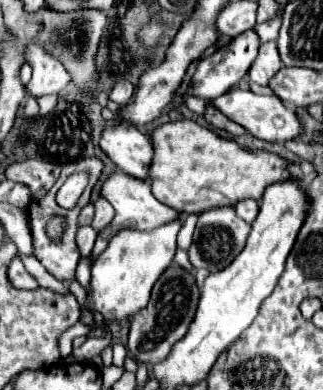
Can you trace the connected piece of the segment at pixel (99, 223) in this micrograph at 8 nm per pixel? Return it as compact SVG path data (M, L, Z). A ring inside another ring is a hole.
M97 188L93 190L93 196L91 196L91 198L95 198L95 200L93 200L93 206L95 206L95 218L93 218L91 226L93 226L95 230L103 230L103 228L111 222L111 218L113 218L115 212L111 210L111 204L109 204L109 202L103 202L103 198L95 196L95 192L97 192Z

